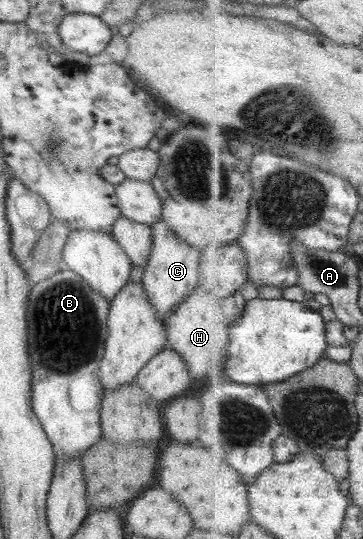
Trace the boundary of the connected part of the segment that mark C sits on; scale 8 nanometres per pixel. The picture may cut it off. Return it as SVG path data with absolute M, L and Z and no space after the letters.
M158 218L156 222L152 226L150 226L151 230L151 246L150 246L150 252L148 252L148 258L145 264L142 268L142 278L141 278L141 286L142 290L144 290L144 294L146 294L146 300L150 302L150 305L152 308L154 308L155 314L162 319L162 324L164 324L164 319L167 318L167 315L170 315L170 311L174 311L176 307L179 306L179 303L182 302L184 298L186 298L186 294L190 294L194 288L198 286L198 269L199 269L199 258L200 258L200 252L194 248L194 246L188 246L186 242L182 242L178 236L174 232L166 226L165 222L162 222L161 218Z

